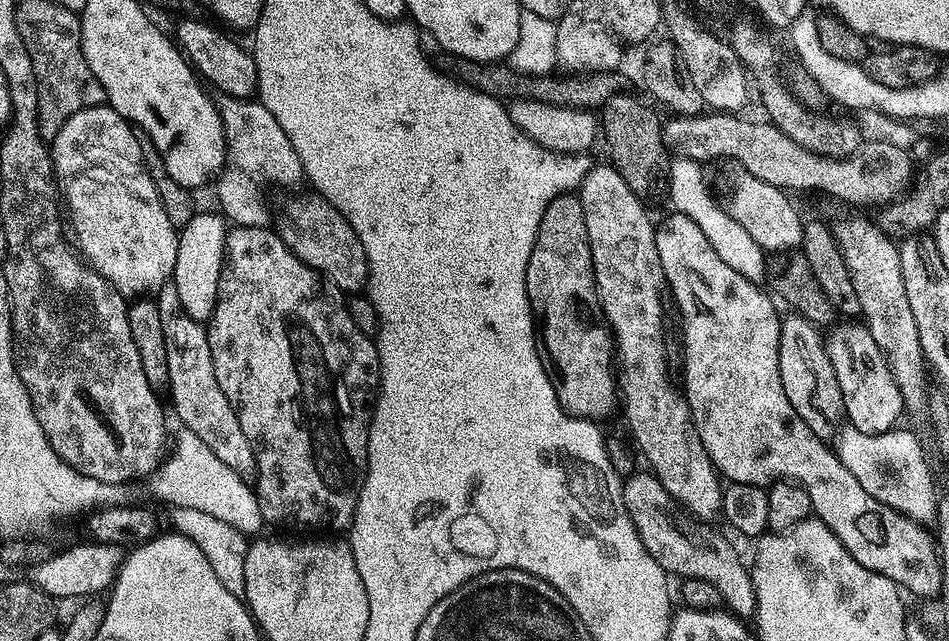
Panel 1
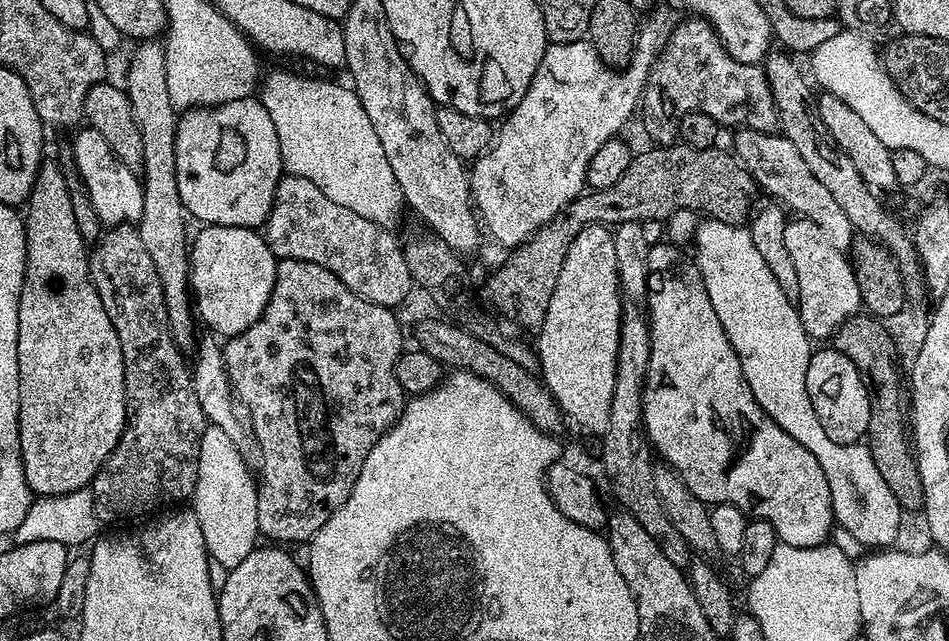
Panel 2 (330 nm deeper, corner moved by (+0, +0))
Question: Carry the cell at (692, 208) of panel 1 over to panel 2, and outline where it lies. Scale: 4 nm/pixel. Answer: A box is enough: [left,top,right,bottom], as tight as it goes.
[694,218,904,550]

